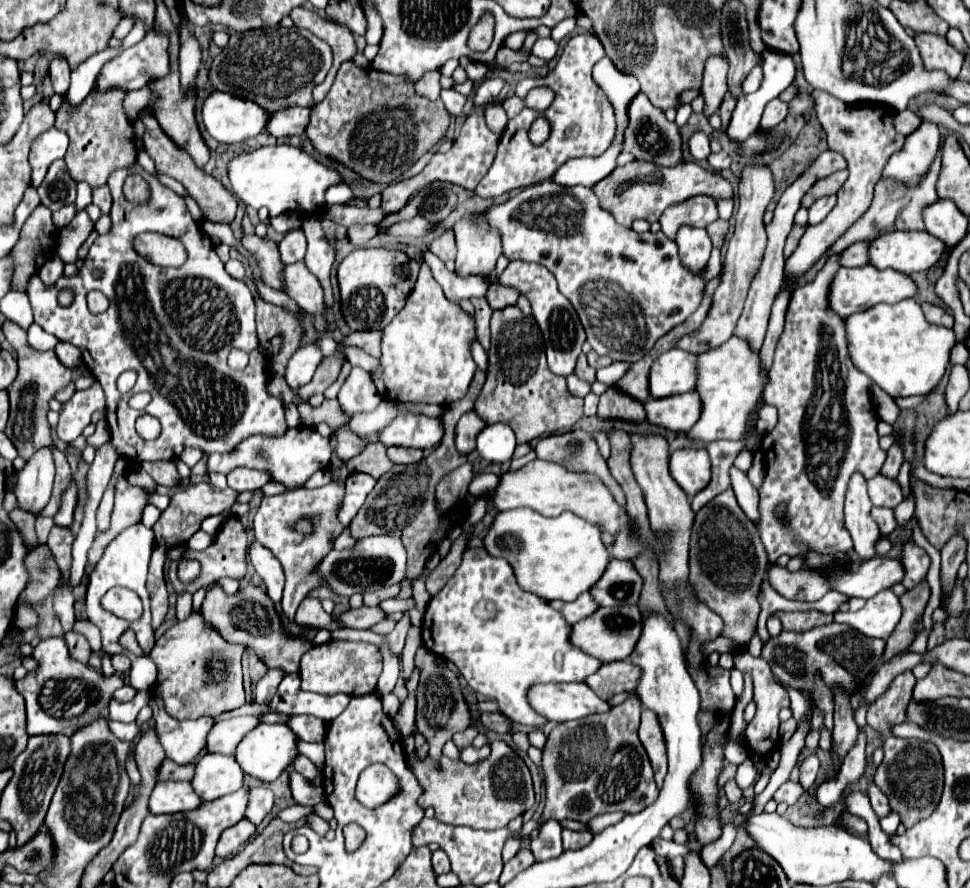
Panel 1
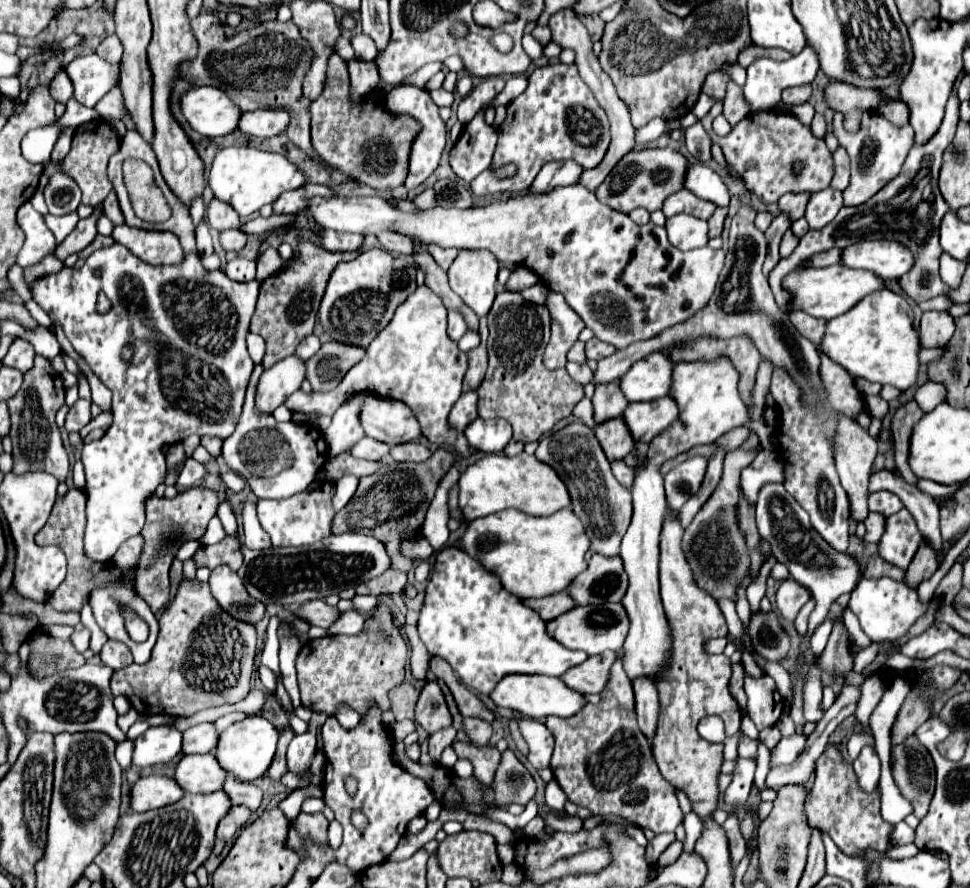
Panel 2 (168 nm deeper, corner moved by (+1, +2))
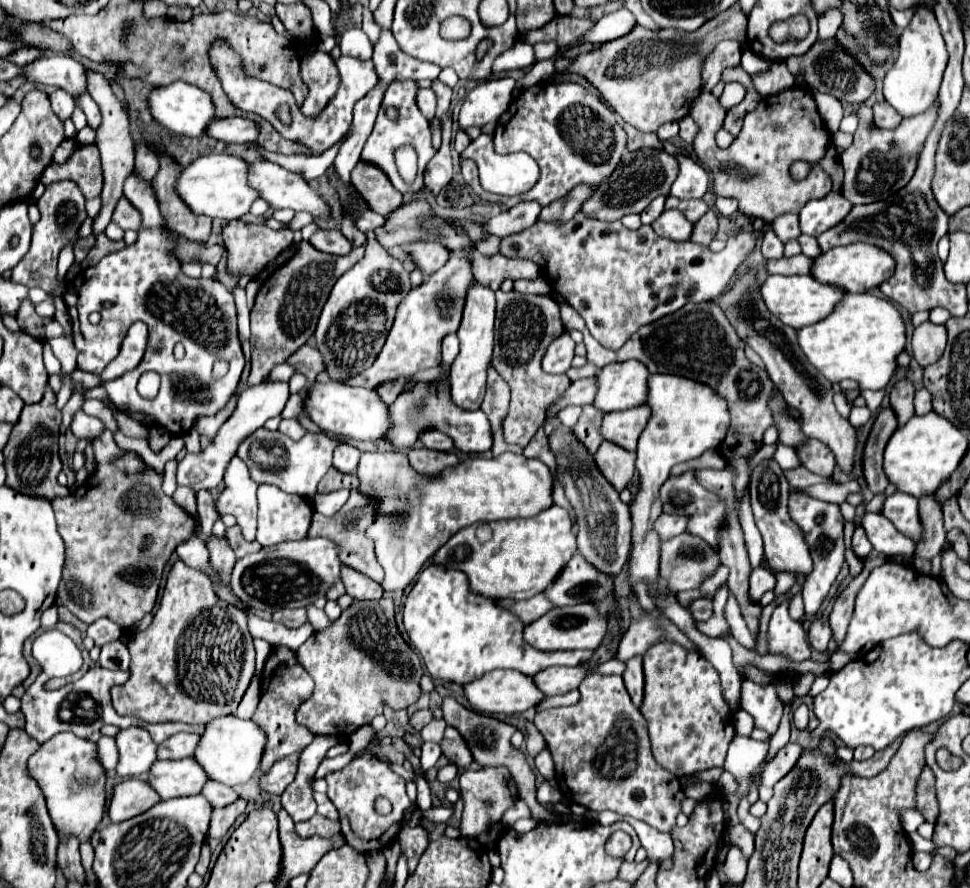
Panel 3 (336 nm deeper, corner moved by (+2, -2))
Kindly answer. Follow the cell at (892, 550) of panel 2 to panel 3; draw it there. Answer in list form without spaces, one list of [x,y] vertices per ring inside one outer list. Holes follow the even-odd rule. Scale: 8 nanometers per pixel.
[[[867,513],[861,519],[861,527],[865,529],[867,539],[871,545],[885,555],[913,555],[913,541],[901,535],[893,523],[889,523],[883,515],[879,513]]]

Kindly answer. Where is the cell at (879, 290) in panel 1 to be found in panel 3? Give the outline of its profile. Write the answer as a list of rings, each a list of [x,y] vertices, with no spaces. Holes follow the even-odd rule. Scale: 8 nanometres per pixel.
[[[769,275],[759,291],[769,313],[773,313],[773,317],[793,329],[801,329],[805,325],[813,325],[815,321],[825,319],[833,311],[835,303],[843,297],[843,291],[831,285],[821,285],[819,281],[813,281],[811,275]]]

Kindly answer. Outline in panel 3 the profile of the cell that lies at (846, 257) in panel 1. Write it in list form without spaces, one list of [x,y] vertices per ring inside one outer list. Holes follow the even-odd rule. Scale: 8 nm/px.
[[[795,255],[795,257],[781,257],[777,261],[767,261],[765,271],[767,275],[809,275],[813,259],[805,255]]]

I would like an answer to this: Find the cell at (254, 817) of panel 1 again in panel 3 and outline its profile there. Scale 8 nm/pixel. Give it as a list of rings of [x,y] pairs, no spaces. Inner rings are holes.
[[[207,781],[205,789],[201,789],[201,795],[205,795],[205,799],[209,801],[209,805],[213,809],[219,809],[219,807],[225,807],[229,803],[233,803],[239,795],[233,791],[233,787],[227,787],[227,785],[221,785],[217,781]]]

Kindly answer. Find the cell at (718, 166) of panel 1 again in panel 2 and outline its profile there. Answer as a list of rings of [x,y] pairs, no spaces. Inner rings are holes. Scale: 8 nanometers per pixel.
[[[696,123],[694,127],[686,129],[686,147],[688,147],[688,153],[696,159],[700,159],[702,163],[706,161],[712,161],[712,153],[710,153],[710,137],[704,133],[704,127],[700,123]]]

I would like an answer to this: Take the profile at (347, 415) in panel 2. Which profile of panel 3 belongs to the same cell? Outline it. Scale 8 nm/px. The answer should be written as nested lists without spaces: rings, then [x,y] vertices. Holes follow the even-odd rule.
[[[341,443],[333,453],[333,467],[341,473],[355,473],[357,463],[359,463],[359,455],[361,455],[361,451],[357,447]]]

